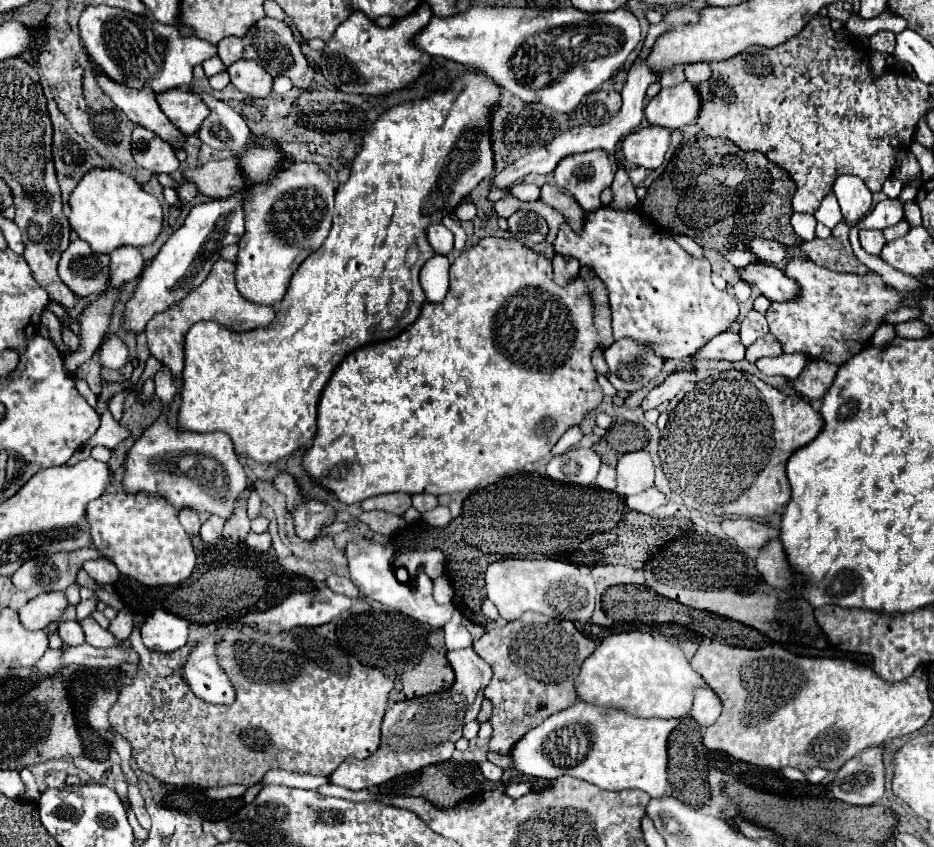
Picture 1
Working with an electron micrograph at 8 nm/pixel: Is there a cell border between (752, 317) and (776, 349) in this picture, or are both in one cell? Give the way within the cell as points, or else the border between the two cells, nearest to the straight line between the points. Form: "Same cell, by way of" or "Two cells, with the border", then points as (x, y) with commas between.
Two cells, with the border (747, 348), (750, 345), (752, 345), (752, 343), (754, 343), (756, 339), (759, 339), (760, 337), (767, 335), (769, 332)

